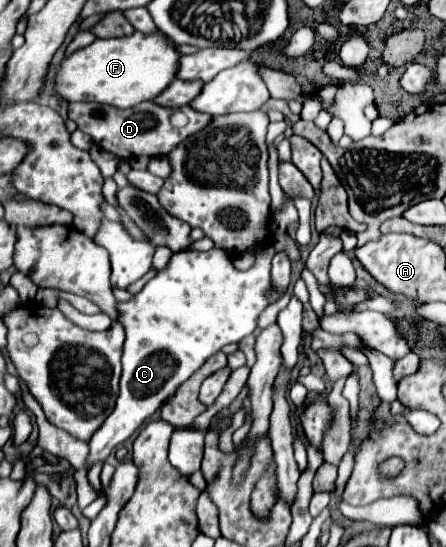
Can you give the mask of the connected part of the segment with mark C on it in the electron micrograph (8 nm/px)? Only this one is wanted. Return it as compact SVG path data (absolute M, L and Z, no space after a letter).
M265 247L259 251L257 261L249 271L239 271L233 267L231 257L221 249L173 253L167 267L157 271L157 275L137 295L133 295L129 301L117 303L117 321L125 329L119 399L109 419L89 441L91 453L87 457L87 469L97 461L105 461L119 443L129 439L143 425L143 421L149 419L211 355L215 355L217 351L221 351L221 347L229 343L239 343L243 337L251 335L257 329L257 319L269 305L267 291L271 289L269 271L273 255L275 249Z

